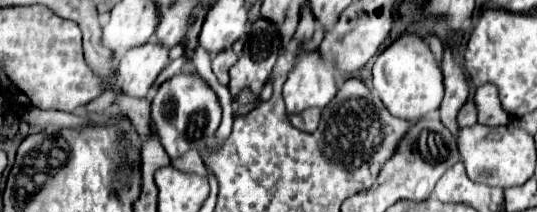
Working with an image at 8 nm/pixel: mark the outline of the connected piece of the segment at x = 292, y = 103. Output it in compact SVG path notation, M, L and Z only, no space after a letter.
M317 53L301 55L283 85L287 113L301 113L309 107L323 109L337 93L335 67L321 61Z

